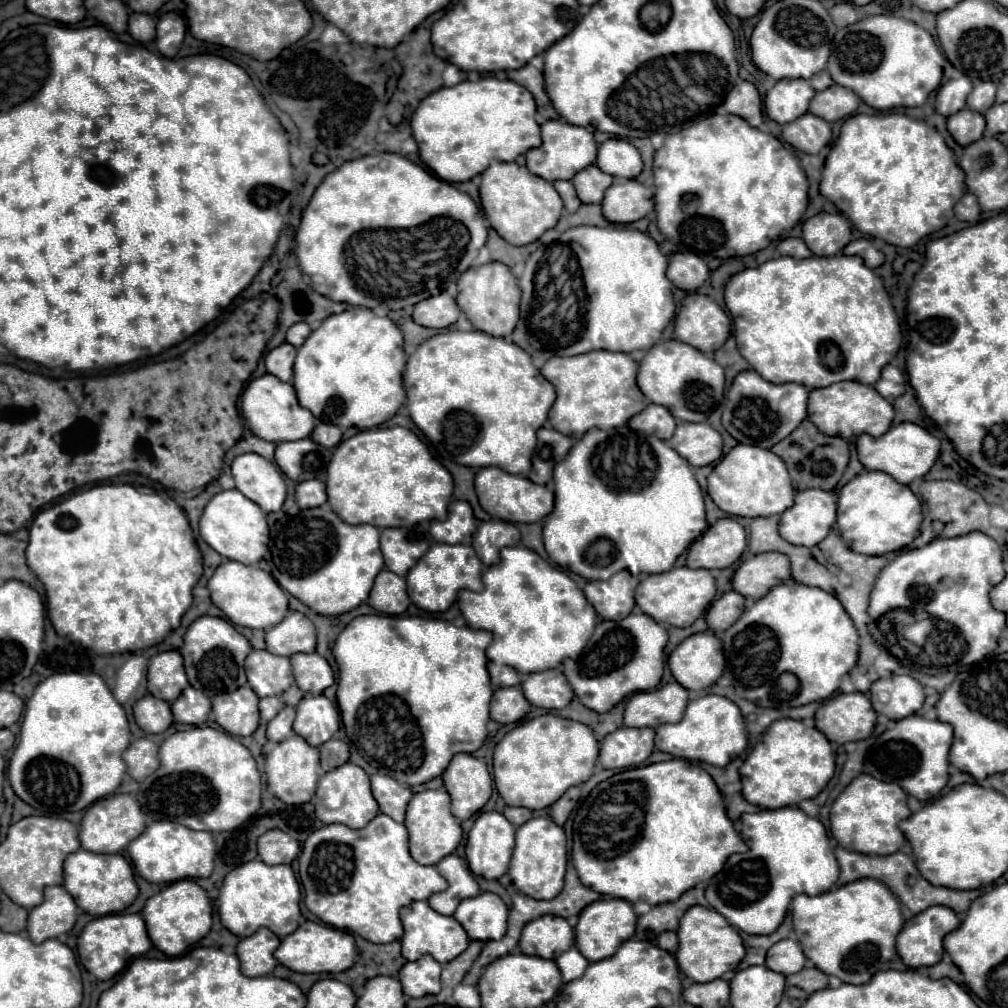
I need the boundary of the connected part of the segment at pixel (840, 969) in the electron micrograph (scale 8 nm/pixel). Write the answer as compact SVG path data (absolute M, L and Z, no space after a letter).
M858 879L854 883L838 887L836 891L826 891L814 897L796 895L792 899L792 919L794 933L802 945L804 955L820 971L824 971L826 975L836 975L844 983L868 983L874 977L874 973L882 971L896 953L896 937L904 925L896 895L876 879Z

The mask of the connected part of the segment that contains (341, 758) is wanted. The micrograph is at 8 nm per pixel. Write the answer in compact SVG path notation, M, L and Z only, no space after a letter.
M330 739L322 743L320 749L320 765L324 771L334 771L336 767L344 765L348 761L348 745L338 739Z

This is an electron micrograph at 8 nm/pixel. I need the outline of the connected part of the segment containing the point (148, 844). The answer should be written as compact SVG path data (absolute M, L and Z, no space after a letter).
M150 823L138 839L128 845L128 855L140 873L150 883L172 883L180 879L210 877L214 869L214 837L210 831L190 831L188 827L178 827L178 823Z

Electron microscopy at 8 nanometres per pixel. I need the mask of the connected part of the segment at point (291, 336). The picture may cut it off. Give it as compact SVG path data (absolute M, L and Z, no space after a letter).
M296 323L296 325L292 325L290 329L288 329L288 333L286 333L286 341L290 343L290 345L294 345L294 347L300 347L304 341L306 341L306 337L310 335L310 327L306 325L306 323Z

